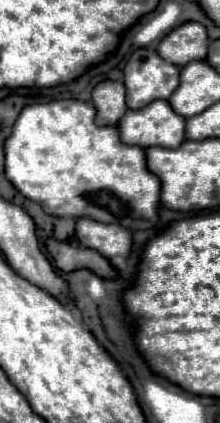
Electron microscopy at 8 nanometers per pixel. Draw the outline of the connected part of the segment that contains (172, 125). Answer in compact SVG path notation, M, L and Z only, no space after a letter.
M153 101L143 109L129 109L117 125L119 137L127 145L179 147L185 141L185 119L179 117L167 101Z

